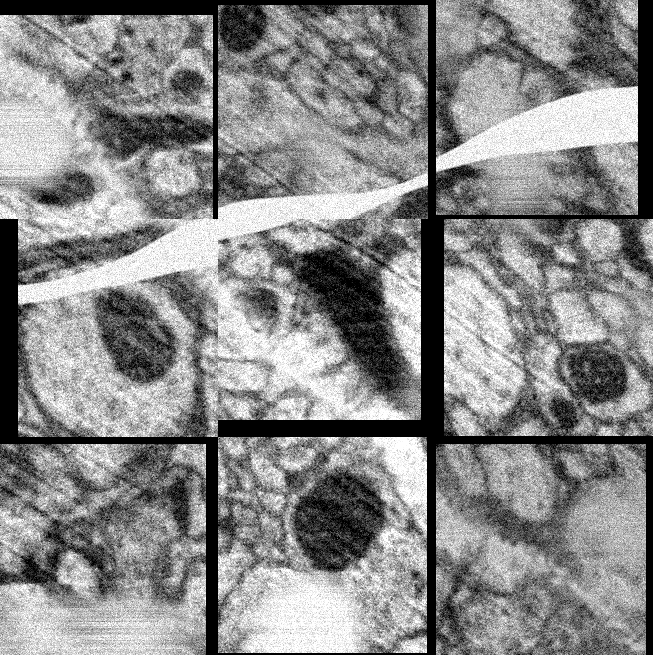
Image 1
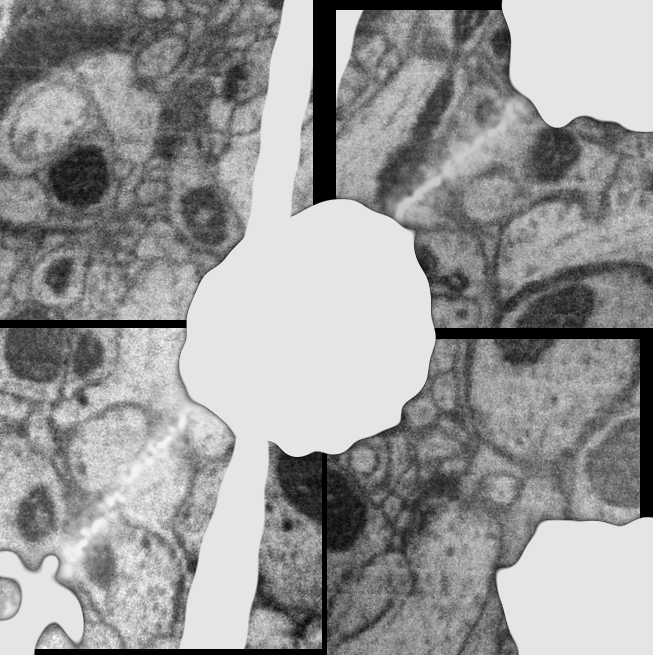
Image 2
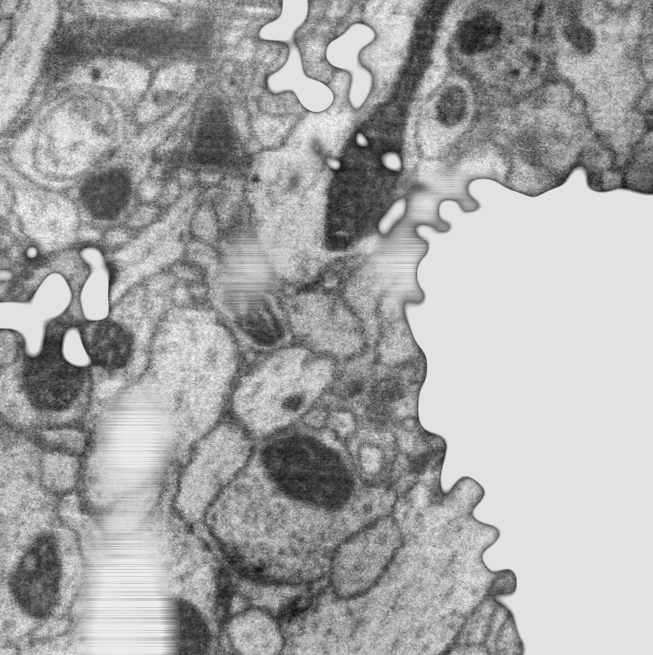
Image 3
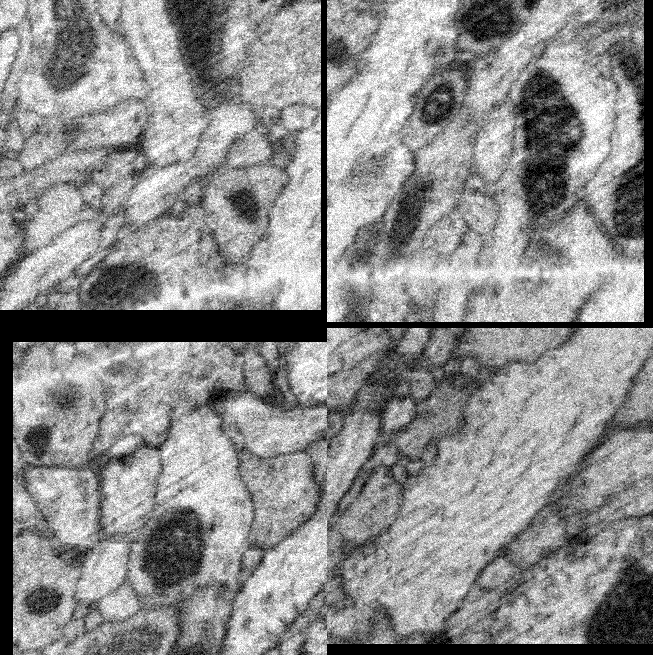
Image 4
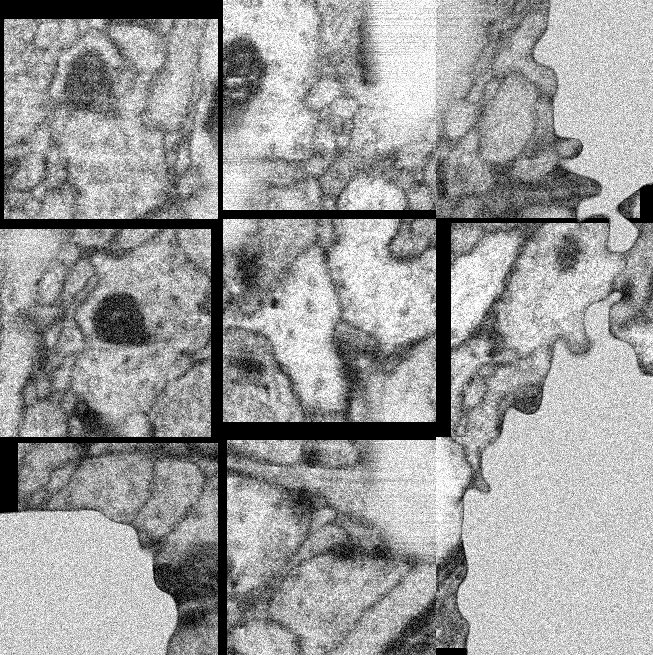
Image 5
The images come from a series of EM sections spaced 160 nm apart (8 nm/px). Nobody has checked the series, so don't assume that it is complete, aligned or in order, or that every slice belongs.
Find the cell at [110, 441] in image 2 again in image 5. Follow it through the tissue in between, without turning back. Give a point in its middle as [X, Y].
[176, 484]

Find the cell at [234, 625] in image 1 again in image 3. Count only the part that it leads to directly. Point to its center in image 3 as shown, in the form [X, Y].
[356, 564]

